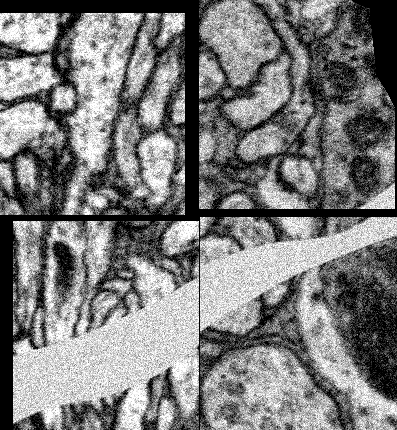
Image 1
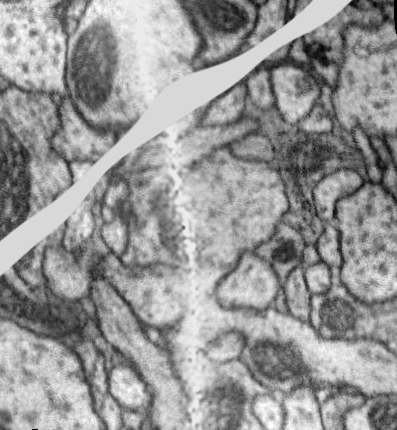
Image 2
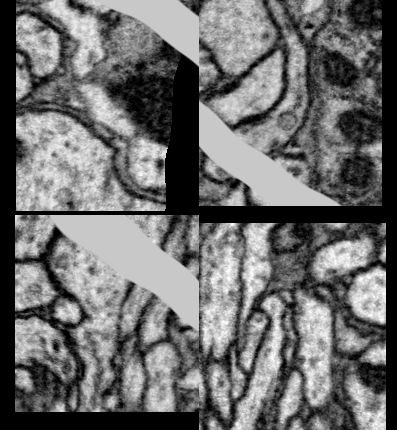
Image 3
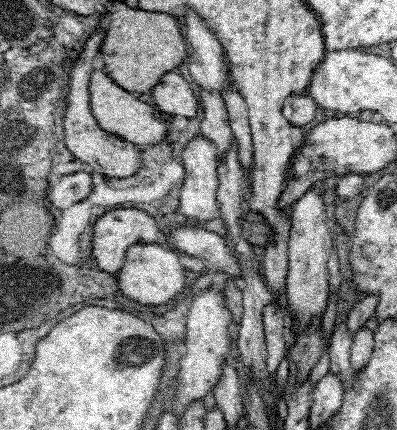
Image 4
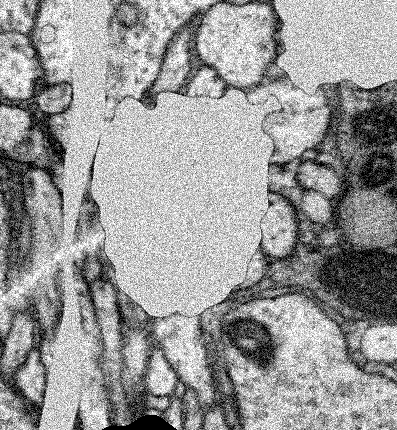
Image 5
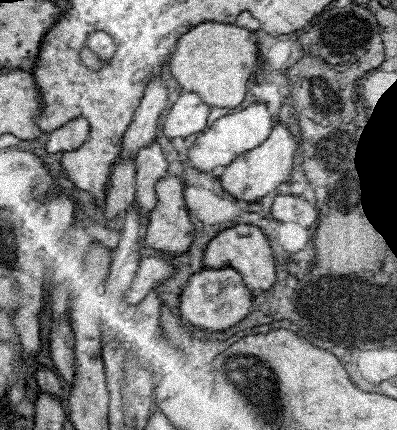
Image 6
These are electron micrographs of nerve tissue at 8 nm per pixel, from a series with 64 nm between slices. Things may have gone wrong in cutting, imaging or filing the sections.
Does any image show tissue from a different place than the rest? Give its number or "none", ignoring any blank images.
2

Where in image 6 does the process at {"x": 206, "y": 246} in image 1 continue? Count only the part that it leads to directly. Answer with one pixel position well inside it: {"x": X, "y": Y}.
{"x": 216, "y": 300}

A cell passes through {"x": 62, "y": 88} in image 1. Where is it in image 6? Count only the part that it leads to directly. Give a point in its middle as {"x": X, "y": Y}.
{"x": 72, "y": 136}

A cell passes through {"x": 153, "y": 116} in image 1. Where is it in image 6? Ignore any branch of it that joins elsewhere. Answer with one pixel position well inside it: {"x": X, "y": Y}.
{"x": 151, "y": 163}

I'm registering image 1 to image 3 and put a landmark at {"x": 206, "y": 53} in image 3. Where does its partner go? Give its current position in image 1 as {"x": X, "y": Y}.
{"x": 209, "y": 58}

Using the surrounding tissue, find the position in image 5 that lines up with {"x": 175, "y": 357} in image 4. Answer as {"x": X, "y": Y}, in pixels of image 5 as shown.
{"x": 209, "y": 338}

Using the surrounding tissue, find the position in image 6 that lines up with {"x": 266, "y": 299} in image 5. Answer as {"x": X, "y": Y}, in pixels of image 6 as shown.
{"x": 257, "y": 331}

